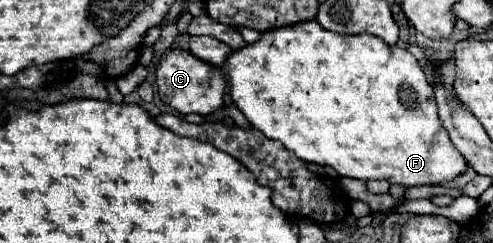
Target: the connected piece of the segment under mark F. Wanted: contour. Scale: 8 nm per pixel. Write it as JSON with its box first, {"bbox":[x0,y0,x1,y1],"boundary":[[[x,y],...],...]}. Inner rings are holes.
{"bbox":[221,20,469,186],"boundary":[[[309,20],[309,22],[301,22],[297,26],[285,26],[281,30],[269,30],[265,34],[261,34],[259,42],[247,44],[245,48],[235,50],[221,70],[231,78],[231,98],[237,104],[237,108],[245,114],[245,118],[251,122],[251,126],[261,130],[267,138],[279,140],[287,150],[295,152],[297,158],[301,158],[309,164],[331,166],[331,168],[337,170],[339,176],[357,178],[357,180],[365,180],[365,182],[367,180],[387,180],[391,184],[401,184],[401,186],[423,186],[423,184],[433,186],[433,184],[451,182],[451,180],[463,176],[469,168],[469,162],[451,144],[449,134],[447,134],[447,130],[443,128],[443,124],[437,116],[437,104],[435,104],[435,98],[433,98],[433,88],[427,82],[425,72],[421,70],[415,56],[409,50],[405,50],[397,44],[389,46],[389,44],[381,42],[381,38],[373,38],[369,34],[361,34],[361,36],[333,34],[333,32],[321,28],[319,22]]]}

